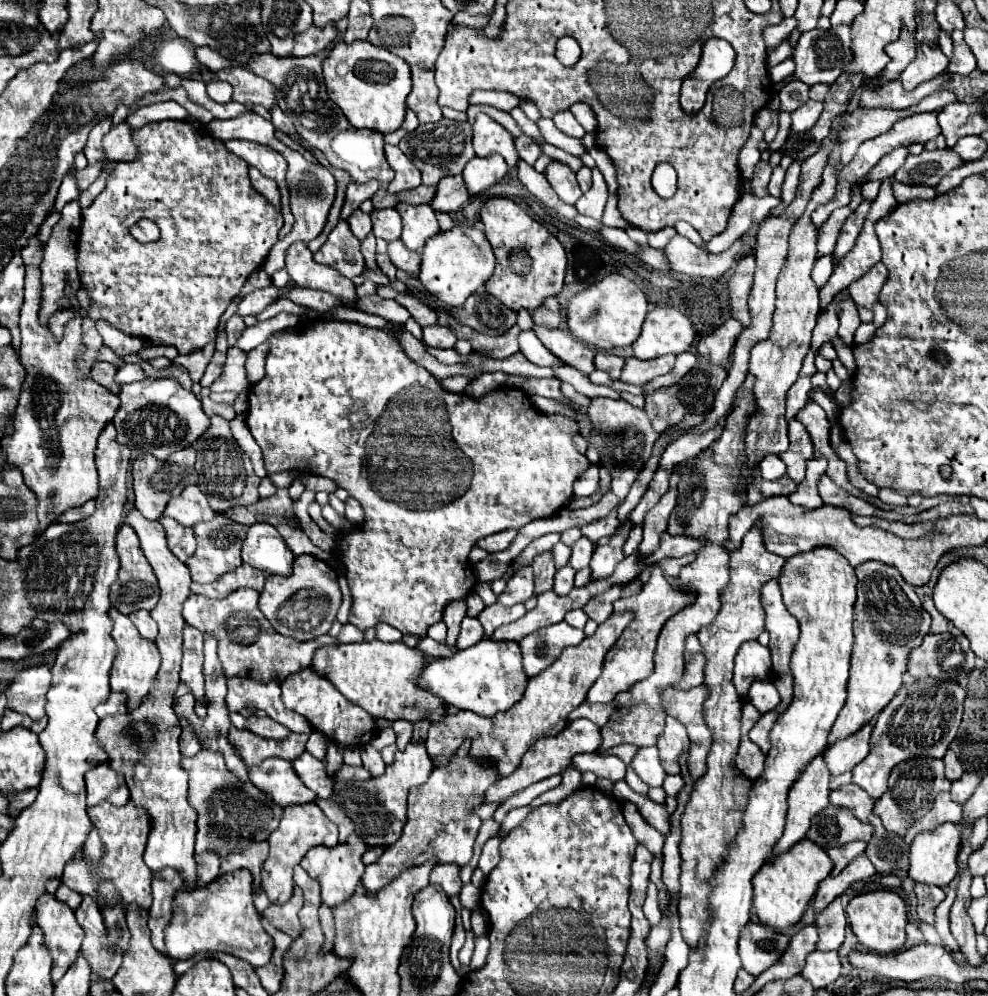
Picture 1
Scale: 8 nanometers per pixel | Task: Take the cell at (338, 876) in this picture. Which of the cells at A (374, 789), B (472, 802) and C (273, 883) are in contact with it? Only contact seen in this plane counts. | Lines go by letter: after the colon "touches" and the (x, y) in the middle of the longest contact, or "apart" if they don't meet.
A: touches (356, 834)
B: touches (362, 874)
C: touches (317, 846)

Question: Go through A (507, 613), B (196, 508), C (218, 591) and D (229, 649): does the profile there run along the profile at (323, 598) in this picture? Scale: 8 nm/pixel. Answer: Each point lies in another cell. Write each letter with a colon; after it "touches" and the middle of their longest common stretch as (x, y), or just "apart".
A: apart
B: apart
C: touches (264, 584)
D: touches (280, 632)

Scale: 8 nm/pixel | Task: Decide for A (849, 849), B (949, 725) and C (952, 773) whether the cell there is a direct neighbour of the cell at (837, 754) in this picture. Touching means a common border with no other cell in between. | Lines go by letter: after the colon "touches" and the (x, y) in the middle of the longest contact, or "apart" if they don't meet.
A: apart
B: touches (869, 747)
C: apart

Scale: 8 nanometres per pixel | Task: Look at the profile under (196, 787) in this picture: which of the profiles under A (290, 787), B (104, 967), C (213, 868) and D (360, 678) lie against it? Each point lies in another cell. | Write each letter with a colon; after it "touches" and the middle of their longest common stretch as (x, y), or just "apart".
A: touches (266, 793)
B: apart
C: touches (212, 851)
D: apart

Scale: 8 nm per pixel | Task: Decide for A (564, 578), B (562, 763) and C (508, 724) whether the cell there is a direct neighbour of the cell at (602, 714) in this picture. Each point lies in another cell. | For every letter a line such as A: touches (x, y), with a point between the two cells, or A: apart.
A: apart
B: touches (588, 719)
C: touches (575, 708)

